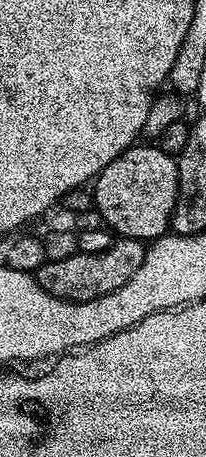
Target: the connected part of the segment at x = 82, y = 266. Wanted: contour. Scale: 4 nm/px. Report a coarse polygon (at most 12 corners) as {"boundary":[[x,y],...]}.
{"boundary":[[139,239],[99,253],[46,258],[35,273],[51,297],[91,301],[123,289],[145,260]]}

